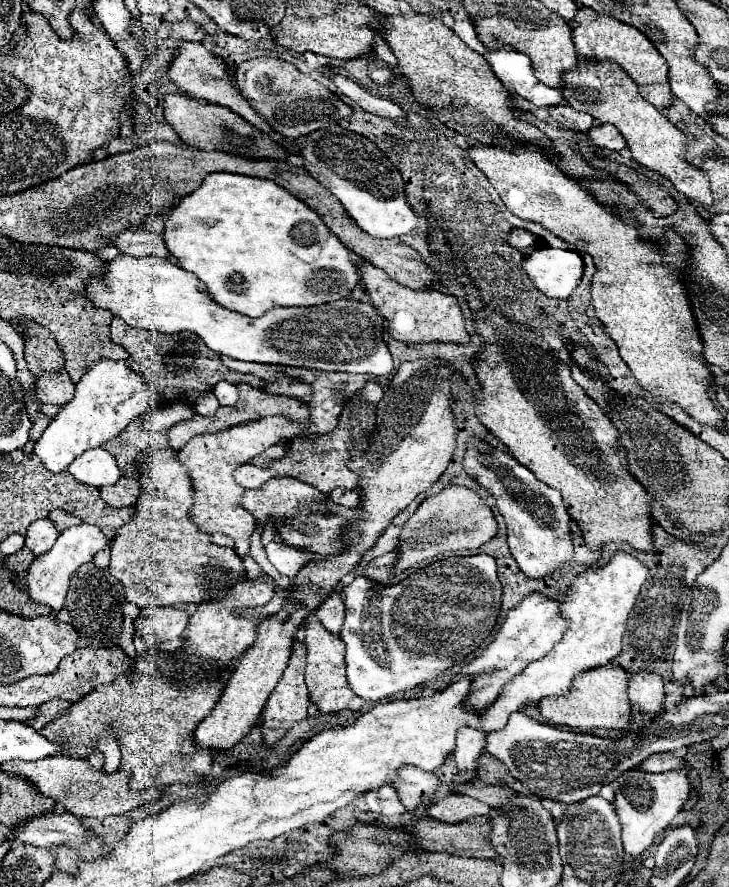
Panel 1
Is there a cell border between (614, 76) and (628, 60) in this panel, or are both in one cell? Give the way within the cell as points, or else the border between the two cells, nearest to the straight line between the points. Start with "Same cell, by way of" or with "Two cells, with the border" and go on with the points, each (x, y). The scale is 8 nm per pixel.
Two cells, with the border (579, 58), (595, 62), (613, 61), (617, 63), (636, 82), (642, 97), (652, 103), (654, 107), (659, 108), (660, 111)

